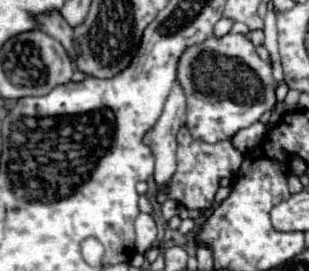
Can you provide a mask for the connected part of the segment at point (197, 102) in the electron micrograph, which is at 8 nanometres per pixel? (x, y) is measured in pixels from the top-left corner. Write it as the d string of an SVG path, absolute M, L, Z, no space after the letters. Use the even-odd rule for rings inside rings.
M242 33L210 37L200 45L188 47L180 55L176 81L180 81L180 87L188 97L184 127L194 139L204 143L230 139L236 131L256 123L260 115L270 111L276 103L272 65L258 57L252 41Z

